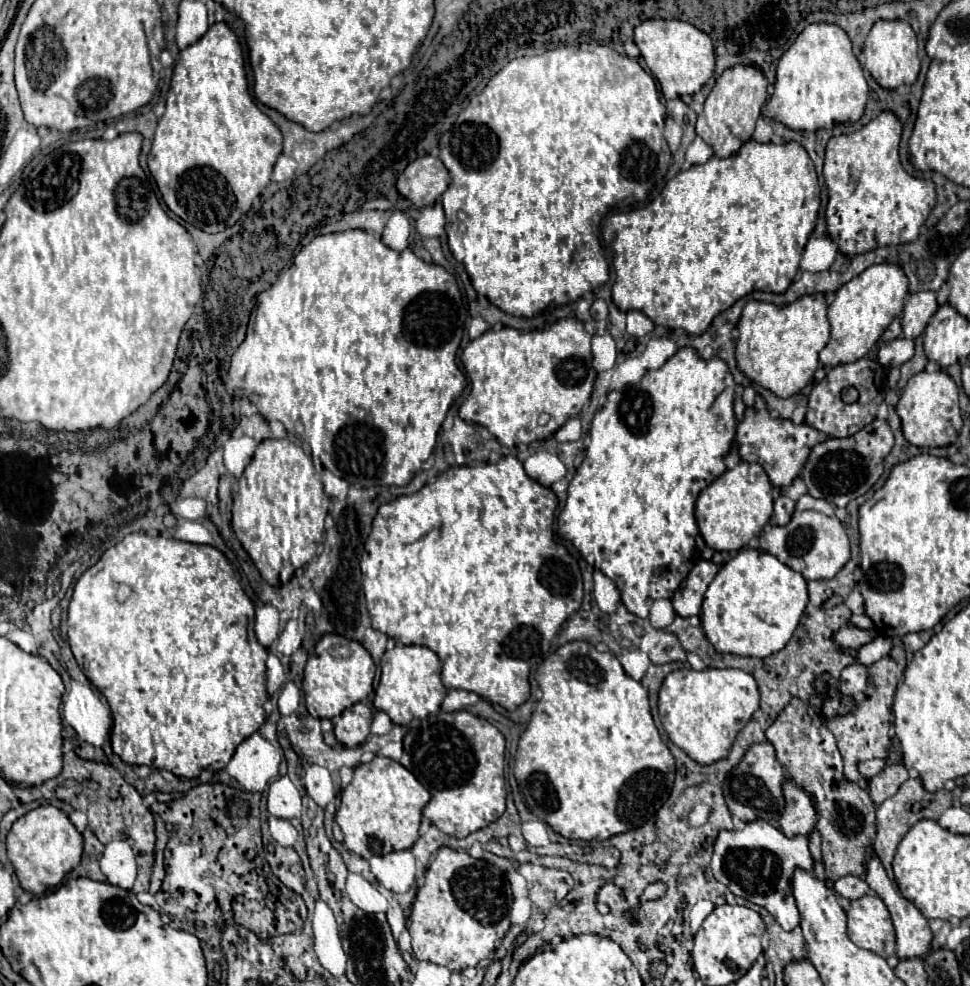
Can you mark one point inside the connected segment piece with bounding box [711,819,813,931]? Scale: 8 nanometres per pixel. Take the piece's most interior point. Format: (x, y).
(757, 862)

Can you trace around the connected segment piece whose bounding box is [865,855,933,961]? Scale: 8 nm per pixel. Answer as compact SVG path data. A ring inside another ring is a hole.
M871 855L871 859L867 861L865 881L869 883L871 889L877 891L877 895L883 899L883 903L887 905L887 909L891 913L891 919L893 919L893 925L895 925L895 933L897 933L897 957L901 961L905 961L905 959L927 959L927 955L931 951L931 941L933 941L931 927L929 927L927 919L919 913L919 909L891 885L885 869L881 867L881 861L875 855Z

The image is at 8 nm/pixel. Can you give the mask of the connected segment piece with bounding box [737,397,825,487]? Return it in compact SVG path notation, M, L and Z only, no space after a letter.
M757 397L753 409L745 411L743 423L739 423L739 427L737 427L739 457L745 461L751 461L751 463L759 463L767 471L771 483L777 487L783 487L785 483L789 483L789 479L793 479L793 475L797 475L801 471L813 445L817 445L821 441L825 441L825 435L821 435L819 431L813 431L805 423L795 427L789 419L773 419L761 397Z

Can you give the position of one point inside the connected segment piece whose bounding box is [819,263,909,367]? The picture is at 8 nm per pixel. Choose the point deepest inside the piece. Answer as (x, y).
(861, 311)

